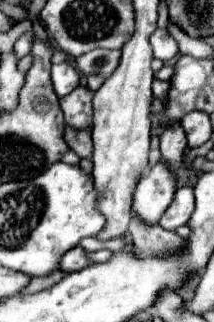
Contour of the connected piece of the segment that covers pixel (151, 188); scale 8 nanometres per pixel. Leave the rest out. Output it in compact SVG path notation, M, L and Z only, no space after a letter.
M158 160L140 178L134 192L132 212L138 214L144 222L156 224L164 210L170 206L174 192L176 192L176 172L164 160Z

